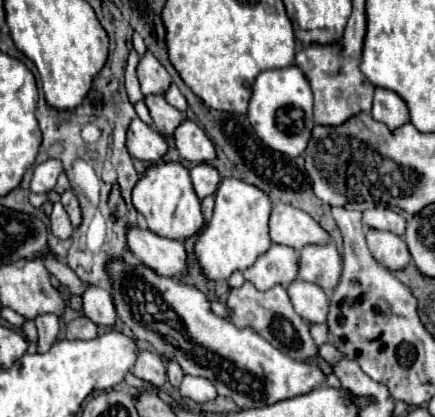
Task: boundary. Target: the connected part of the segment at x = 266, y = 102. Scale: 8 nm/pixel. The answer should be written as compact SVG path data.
M291 66L283 70L261 72L253 86L253 96L249 102L247 118L265 146L291 158L303 156L315 122L313 122L311 86L307 78L301 74L301 70L297 66Z

